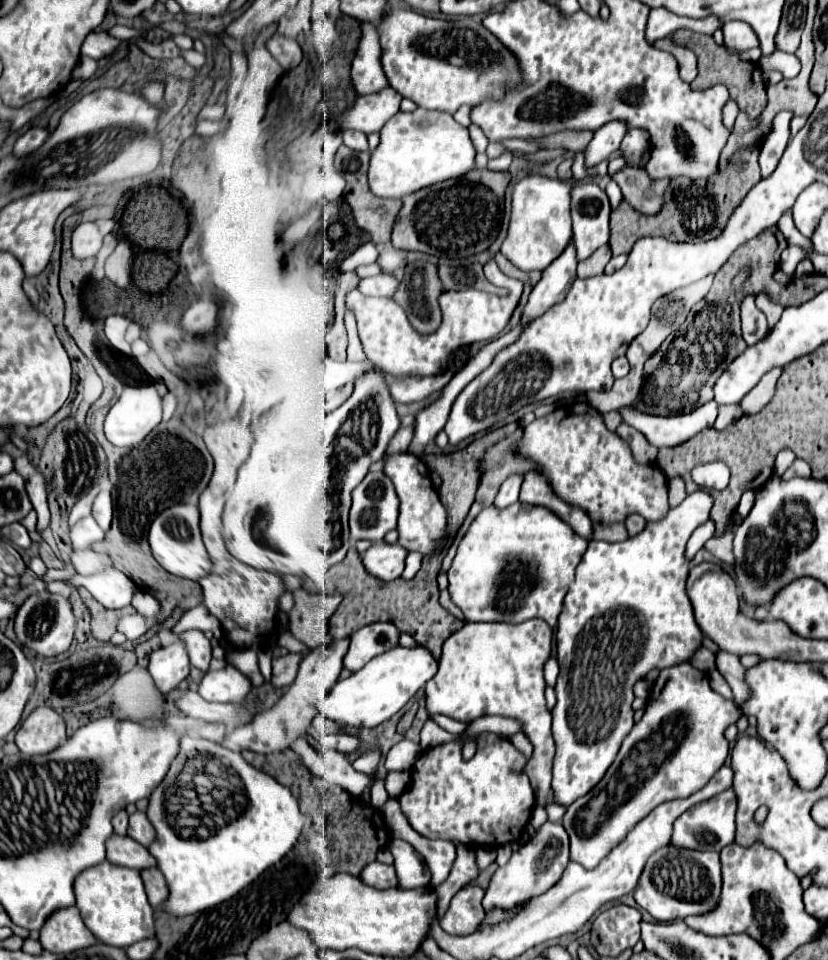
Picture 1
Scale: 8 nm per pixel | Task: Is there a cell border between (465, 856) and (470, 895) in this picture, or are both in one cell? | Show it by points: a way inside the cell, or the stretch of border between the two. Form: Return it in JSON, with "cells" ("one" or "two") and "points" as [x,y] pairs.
{"cells":"two","points":[[439,918],[442,918],[442,916],[444,916],[446,910],[448,910],[449,908],[452,898],[465,885],[475,883]]}

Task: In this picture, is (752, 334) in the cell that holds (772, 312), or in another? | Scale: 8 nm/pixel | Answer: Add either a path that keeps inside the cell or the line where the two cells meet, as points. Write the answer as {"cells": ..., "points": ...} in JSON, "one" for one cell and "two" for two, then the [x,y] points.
{"cells":"two","points":[[755,297],[756,306],[765,314],[767,318],[767,323],[769,326],[768,333]]}

